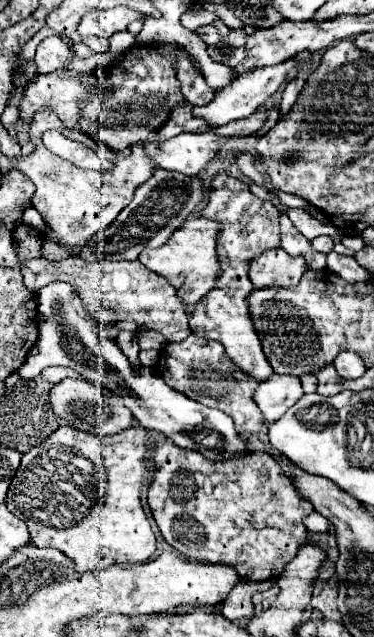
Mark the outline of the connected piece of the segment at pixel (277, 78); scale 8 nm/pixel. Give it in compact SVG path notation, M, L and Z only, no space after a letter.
M293 57L293 59L287 59L285 63L279 63L277 67L259 67L257 71L251 71L249 75L241 75L241 77L237 77L229 87L217 91L213 103L203 105L203 107L195 107L193 113L195 113L197 117L207 119L211 127L221 127L221 125L225 125L225 123L229 123L229 121L245 119L245 117L249 117L271 93L275 93L275 91L279 89L279 85L285 81L287 73L289 73L295 65L297 65L297 63L295 63L295 57Z

